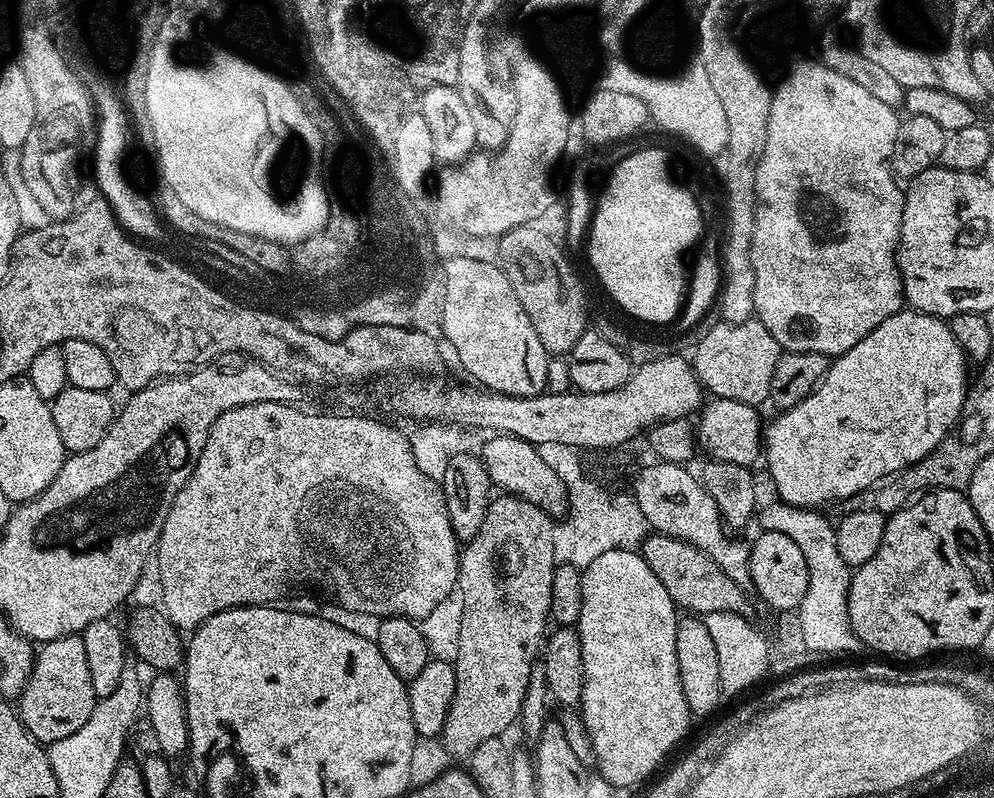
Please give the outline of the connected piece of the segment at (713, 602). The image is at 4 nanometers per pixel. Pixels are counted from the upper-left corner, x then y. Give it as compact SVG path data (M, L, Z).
M649 534L638 551L644 557L646 566L650 566L650 570L654 570L654 578L658 578L658 582L662 582L662 586L666 586L666 594L670 594L677 609L683 610L685 613L695 614L701 618L715 612L740 614L745 611L744 607L750 602L743 590L734 582L730 582L730 578L726 578L726 574L718 566L718 562L714 562L714 558L710 558L710 554L702 554L702 550L698 550L698 546L694 546L690 542L673 536Z

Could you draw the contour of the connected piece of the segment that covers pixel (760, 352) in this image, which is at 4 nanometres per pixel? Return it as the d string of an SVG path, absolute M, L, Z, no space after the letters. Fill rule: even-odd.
M755 318L737 324L716 322L716 325L696 344L696 353L690 356L693 372L701 385L712 391L716 398L730 398L753 406L767 405L770 394L770 378L774 378L774 366L782 349L774 334Z

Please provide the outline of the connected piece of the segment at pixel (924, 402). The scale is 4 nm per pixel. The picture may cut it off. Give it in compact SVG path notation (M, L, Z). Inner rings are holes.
M901 310L886 318L886 322L870 330L870 334L866 334L866 338L858 342L858 346L850 346L850 350L835 357L828 365L828 373L820 379L820 383L806 398L802 398L802 402L798 402L793 408L783 409L776 414L780 416L774 417L769 424L767 421L762 432L762 456L765 461L768 459L768 472L772 475L772 484L777 492L775 495L791 507L816 510L821 507L819 504L832 504L835 500L843 502L852 496L867 492L885 478L891 478L912 464L917 464L922 458L926 458L926 454L930 454L930 450L934 450L934 446L938 446L938 442L942 442L942 438L946 438L956 427L956 421L964 410L964 399L968 397L970 387L970 376L968 380L964 364L966 365L966 357L962 346L954 338L951 327L941 317L915 310Z

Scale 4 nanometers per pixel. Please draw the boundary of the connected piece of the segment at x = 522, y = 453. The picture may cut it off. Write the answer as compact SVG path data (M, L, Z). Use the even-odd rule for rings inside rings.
M492 434L487 438L489 440L485 442L484 449L479 449L478 455L484 461L493 485L501 493L521 496L553 518L563 517L567 513L567 487L563 485L561 478L558 478L558 474L550 470L549 464L541 459L535 444L517 436L503 434Z

